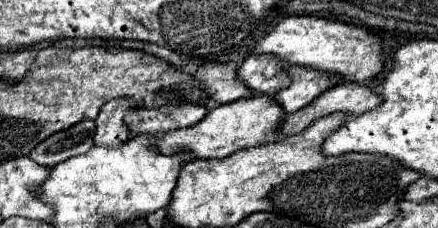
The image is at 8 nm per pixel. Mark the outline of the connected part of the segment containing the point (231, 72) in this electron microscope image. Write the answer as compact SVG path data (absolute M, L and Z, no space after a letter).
M207 62L198 68L196 78L208 88L212 100L224 104L252 96L252 92L248 92L248 88L244 88L244 84L236 80L236 72L238 72L236 62Z

